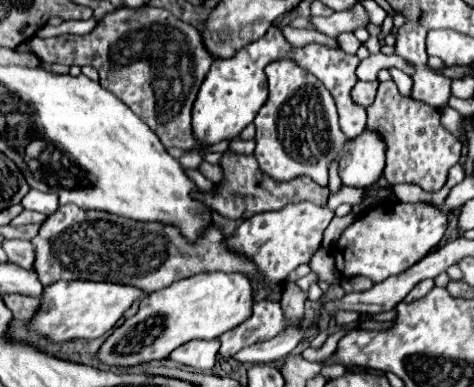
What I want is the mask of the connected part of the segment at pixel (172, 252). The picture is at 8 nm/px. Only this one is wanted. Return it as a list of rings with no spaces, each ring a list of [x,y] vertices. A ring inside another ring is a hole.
[[[74,204],[60,206],[52,216],[46,218],[42,224],[38,236],[32,238],[36,260],[34,260],[34,272],[38,270],[38,278],[44,286],[54,284],[58,280],[96,280],[96,282],[120,282],[120,284],[132,284],[142,288],[144,292],[162,290],[182,278],[190,278],[200,272],[244,272],[250,276],[260,276],[256,272],[256,264],[252,260],[244,260],[244,256],[236,256],[236,252],[228,252],[228,244],[224,244],[226,234],[220,226],[210,224],[196,240],[196,244],[188,244],[184,236],[180,236],[180,230],[172,228],[170,224],[148,224],[148,222],[136,222],[122,216],[114,216],[100,210],[82,210]]]

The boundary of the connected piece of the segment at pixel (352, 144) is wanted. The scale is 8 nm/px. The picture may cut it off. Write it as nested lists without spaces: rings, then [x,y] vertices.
[[[366,128],[360,136],[354,140],[348,140],[348,148],[344,148],[344,156],[340,156],[340,178],[342,184],[356,186],[356,188],[368,188],[382,176],[384,170],[384,142],[380,140],[380,132],[372,132]]]

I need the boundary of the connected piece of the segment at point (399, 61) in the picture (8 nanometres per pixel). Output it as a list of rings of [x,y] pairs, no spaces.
[[[372,54],[368,56],[366,60],[362,60],[358,64],[358,70],[356,70],[356,76],[358,80],[376,80],[376,74],[378,70],[382,68],[400,68],[402,72],[406,72],[408,76],[412,76],[414,68],[412,64],[408,64],[402,56],[396,56],[396,54]]]

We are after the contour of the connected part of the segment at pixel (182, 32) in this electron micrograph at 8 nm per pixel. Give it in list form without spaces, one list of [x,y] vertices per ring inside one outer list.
[[[120,8],[102,18],[86,36],[62,34],[26,42],[38,60],[48,64],[92,66],[100,74],[100,86],[118,96],[156,136],[170,148],[189,150],[198,145],[192,132],[192,107],[214,56],[208,56],[200,32],[160,8]]]

